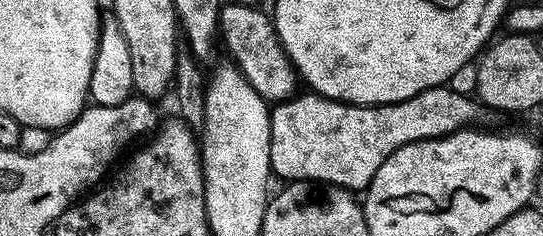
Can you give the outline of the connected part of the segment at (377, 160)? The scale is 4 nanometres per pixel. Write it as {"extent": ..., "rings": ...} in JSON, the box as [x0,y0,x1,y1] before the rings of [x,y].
{"extent":[271,88,493,194],"rings":[[[430,88],[413,98],[392,104],[346,104],[318,94],[296,94],[290,100],[278,101],[271,108],[271,171],[281,181],[310,181],[317,184],[336,184],[356,194],[362,193],[373,182],[377,170],[401,146],[418,140],[435,140],[450,132],[461,132],[479,126],[482,120],[493,116],[492,109],[467,94],[455,93],[452,88]]]}

